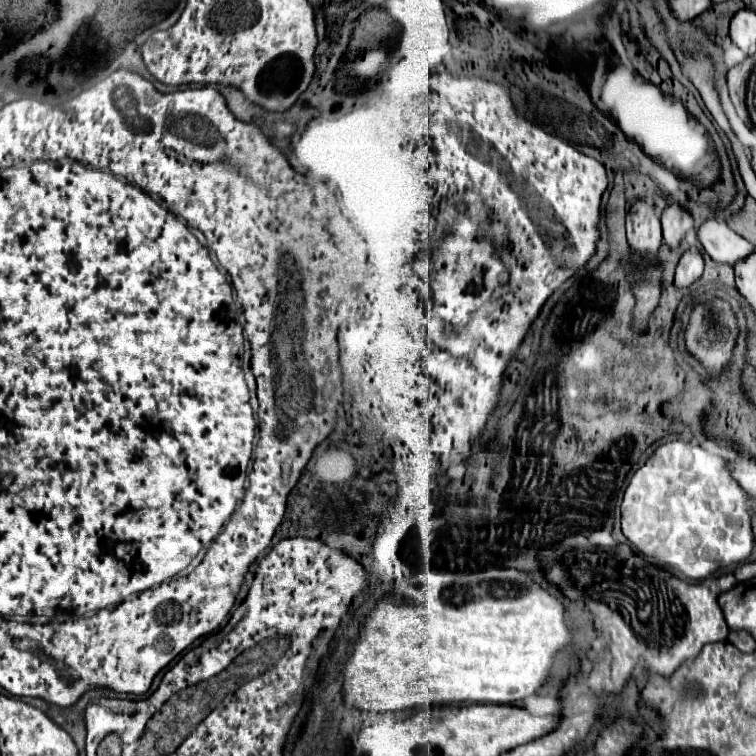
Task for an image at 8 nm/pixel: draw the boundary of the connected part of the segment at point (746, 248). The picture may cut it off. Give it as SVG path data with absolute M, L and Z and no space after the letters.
M706 219L698 231L698 241L702 243L704 251L718 263L734 265L736 259L744 259L754 251L754 245L734 233L726 223L716 219Z

